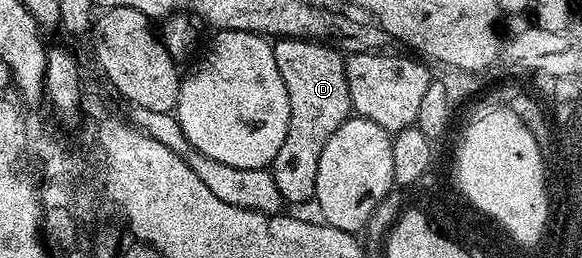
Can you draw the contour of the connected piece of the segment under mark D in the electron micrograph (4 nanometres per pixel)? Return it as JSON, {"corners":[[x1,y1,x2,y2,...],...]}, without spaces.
{"corners":[[304,39,277,40,273,51,290,97,290,125,270,172,285,204,304,203,307,199,309,202,316,198,318,157,322,157,326,141,330,141,330,137,334,137,337,129,353,114,345,58,335,48]]}

